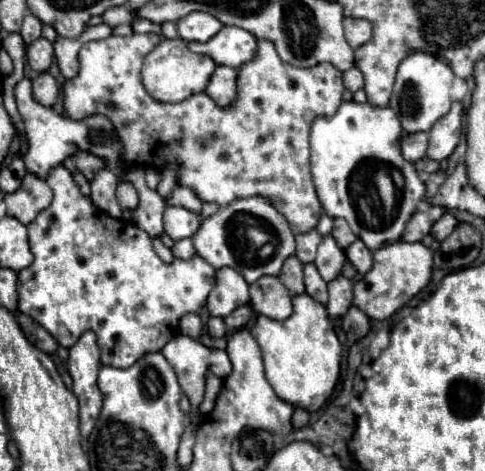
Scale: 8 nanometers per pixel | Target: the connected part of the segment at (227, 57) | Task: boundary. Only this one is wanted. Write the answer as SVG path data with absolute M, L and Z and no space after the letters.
M223 27L207 43L187 43L187 47L195 53L209 55L217 65L235 69L253 61L257 55L257 39L241 27Z

